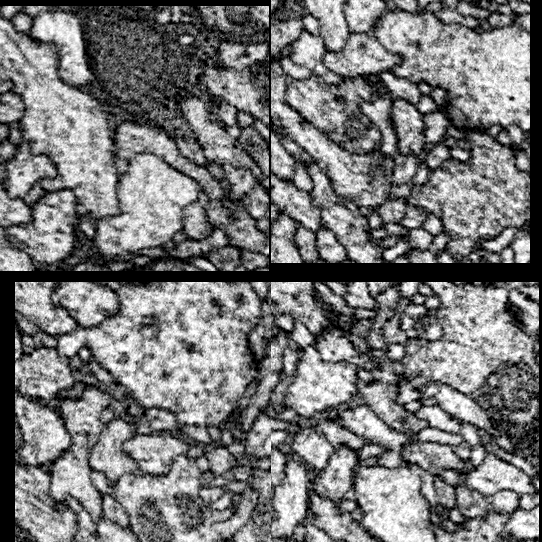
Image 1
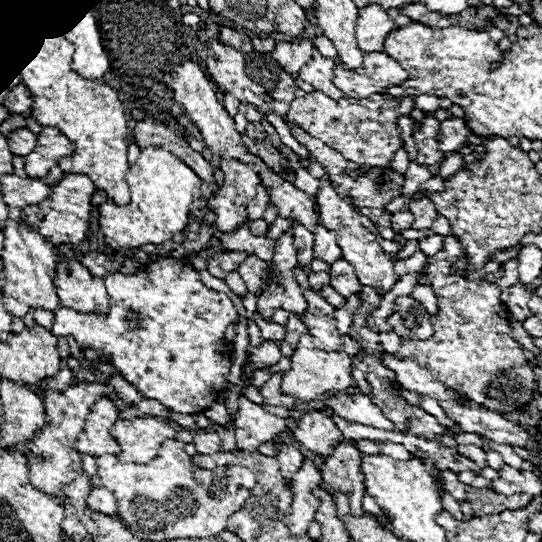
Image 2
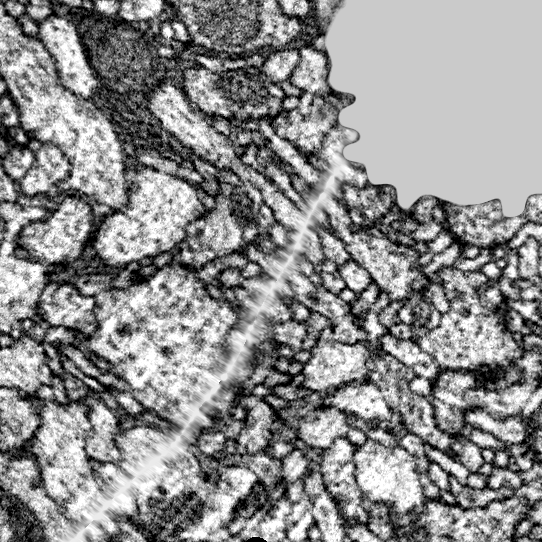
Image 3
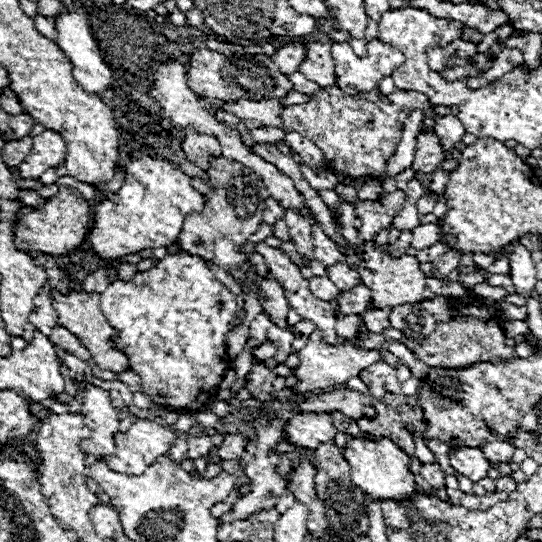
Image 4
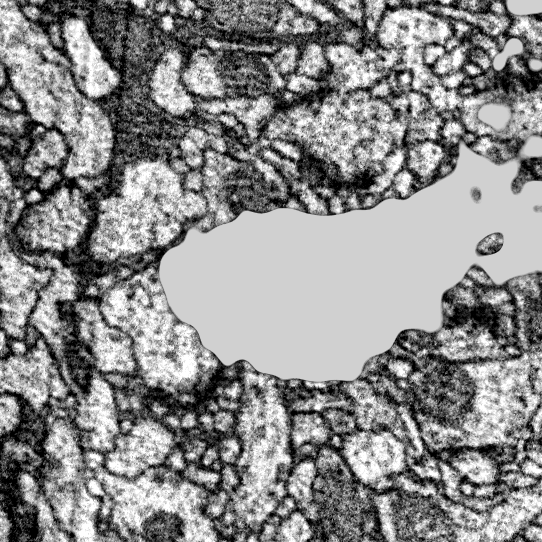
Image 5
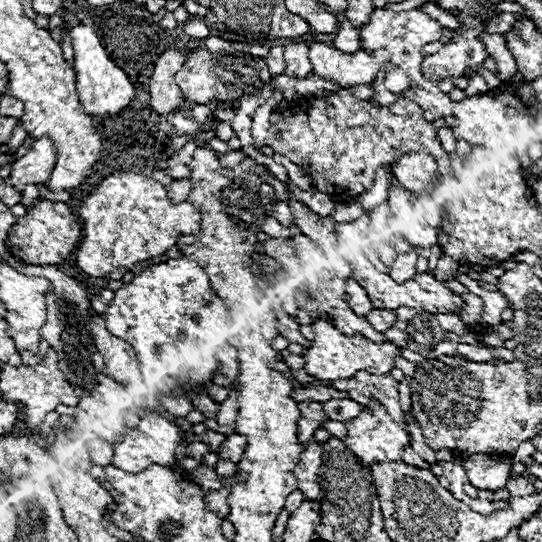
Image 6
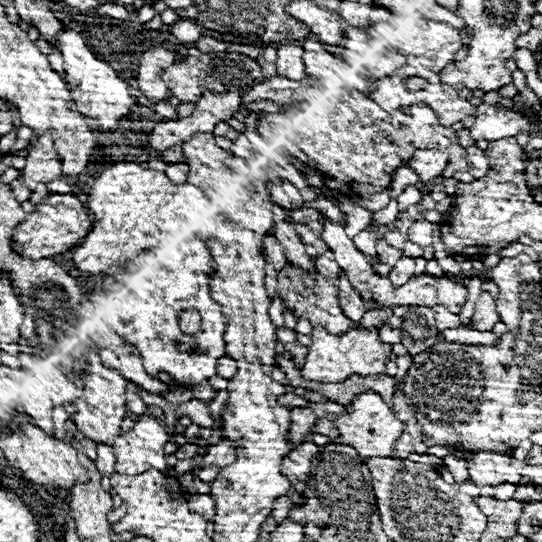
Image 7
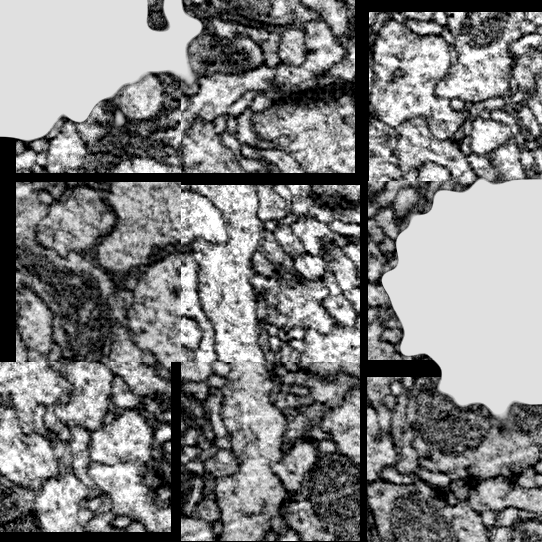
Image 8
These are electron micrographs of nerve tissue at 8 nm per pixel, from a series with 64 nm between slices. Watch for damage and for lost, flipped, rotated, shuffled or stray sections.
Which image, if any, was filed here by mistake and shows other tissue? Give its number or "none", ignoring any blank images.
none

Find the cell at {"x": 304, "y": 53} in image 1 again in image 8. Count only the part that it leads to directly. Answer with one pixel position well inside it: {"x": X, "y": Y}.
{"x": 293, "y": 51}

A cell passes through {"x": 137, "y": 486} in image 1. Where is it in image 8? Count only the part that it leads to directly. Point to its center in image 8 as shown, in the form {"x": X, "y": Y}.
{"x": 145, "y": 496}

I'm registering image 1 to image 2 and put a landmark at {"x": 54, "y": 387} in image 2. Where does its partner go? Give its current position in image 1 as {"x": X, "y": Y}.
{"x": 70, "y": 406}

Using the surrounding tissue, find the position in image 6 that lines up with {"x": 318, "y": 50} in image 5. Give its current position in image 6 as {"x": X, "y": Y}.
{"x": 308, "y": 52}

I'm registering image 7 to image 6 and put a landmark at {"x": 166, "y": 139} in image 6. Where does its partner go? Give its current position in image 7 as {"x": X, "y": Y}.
{"x": 163, "y": 130}

